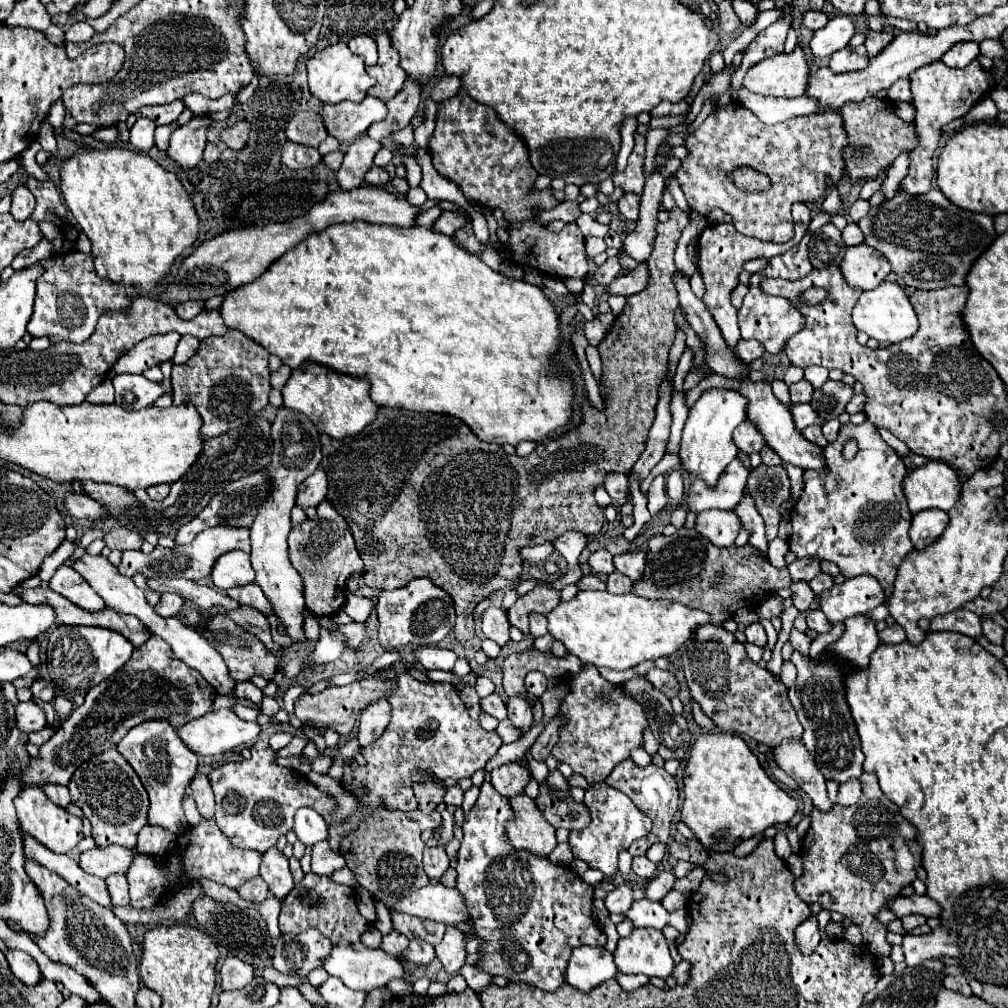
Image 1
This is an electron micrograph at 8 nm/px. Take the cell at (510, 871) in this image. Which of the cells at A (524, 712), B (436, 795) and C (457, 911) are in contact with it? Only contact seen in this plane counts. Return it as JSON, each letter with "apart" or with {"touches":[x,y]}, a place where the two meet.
{"A":"apart","B":"apart","C":{"touches":[465,901]}}

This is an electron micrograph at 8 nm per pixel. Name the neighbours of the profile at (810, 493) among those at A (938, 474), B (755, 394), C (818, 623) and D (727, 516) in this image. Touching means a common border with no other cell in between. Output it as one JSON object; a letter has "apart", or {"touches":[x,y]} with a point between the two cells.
{"A":{"touches":[905,496]},"B":{"touches":[825,464]},"C":"apart","D":"apart"}

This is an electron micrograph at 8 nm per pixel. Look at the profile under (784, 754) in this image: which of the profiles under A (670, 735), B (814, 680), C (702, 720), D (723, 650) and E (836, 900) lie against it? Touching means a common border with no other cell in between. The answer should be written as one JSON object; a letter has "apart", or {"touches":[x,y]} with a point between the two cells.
{"A":"apart","B":{"touches":[813,759]},"C":"apart","D":{"touches":[787,739]},"E":{"touches":[824,811]}}

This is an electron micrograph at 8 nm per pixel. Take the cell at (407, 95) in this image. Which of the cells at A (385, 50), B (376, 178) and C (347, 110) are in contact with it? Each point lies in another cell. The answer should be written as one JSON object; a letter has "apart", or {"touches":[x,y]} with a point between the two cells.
{"A":{"touches":[398,91]},"B":"apart","C":{"touches":[382,119]}}

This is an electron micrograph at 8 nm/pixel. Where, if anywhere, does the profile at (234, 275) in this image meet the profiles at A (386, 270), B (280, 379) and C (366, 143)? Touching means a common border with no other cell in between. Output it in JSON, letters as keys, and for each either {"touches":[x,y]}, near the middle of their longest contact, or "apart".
{"A":{"touches":[322,231]},"B":"apart","C":{"touches":[349,189]}}

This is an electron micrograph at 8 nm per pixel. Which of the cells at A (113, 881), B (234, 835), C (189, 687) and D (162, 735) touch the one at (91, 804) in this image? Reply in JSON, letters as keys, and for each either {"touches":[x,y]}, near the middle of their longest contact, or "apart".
{"A":"apart","B":"apart","C":{"touches":[88,760]},"D":{"touches":[139,779]}}

